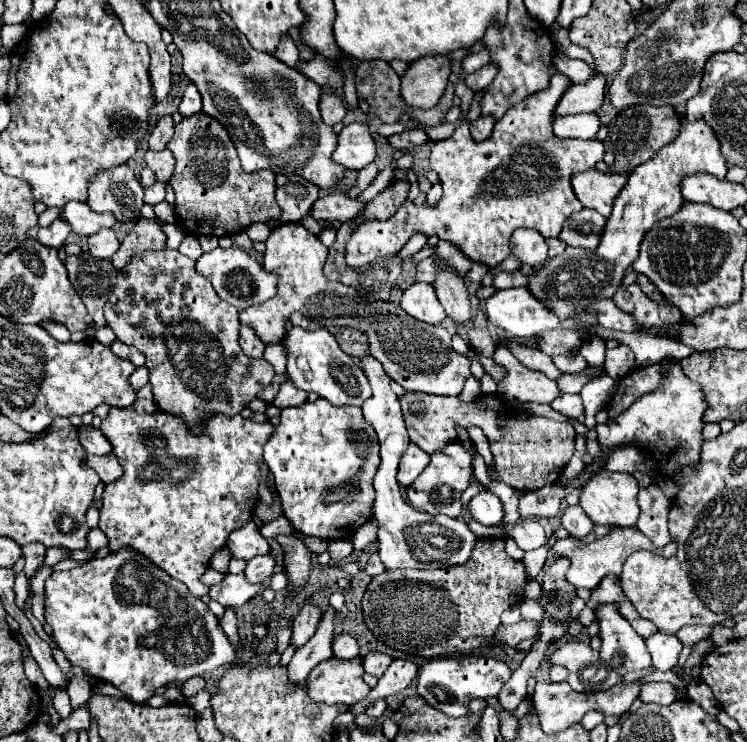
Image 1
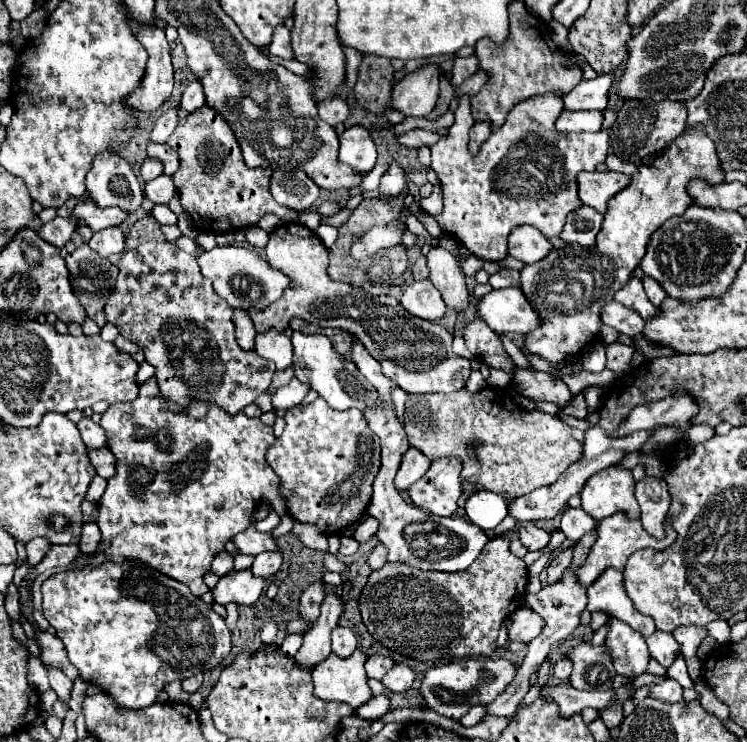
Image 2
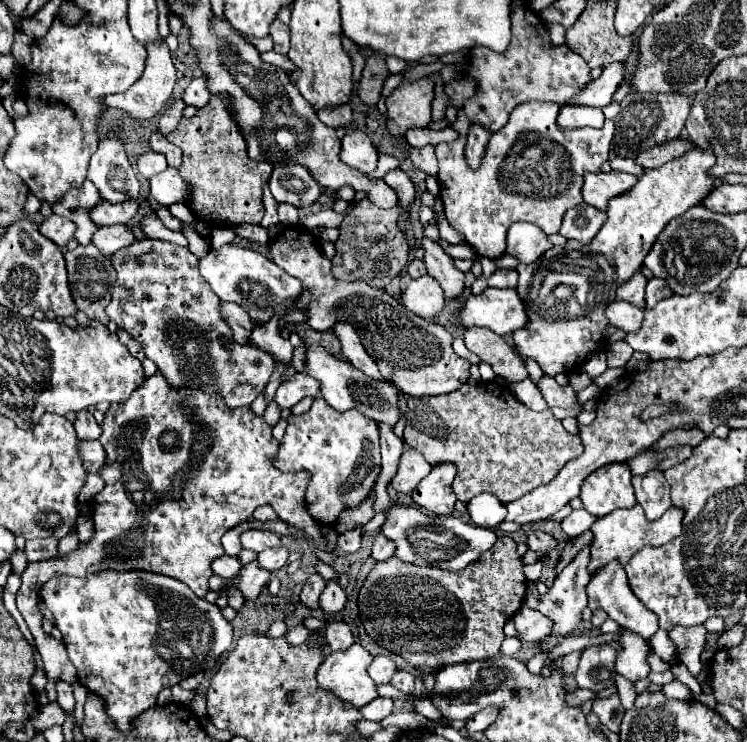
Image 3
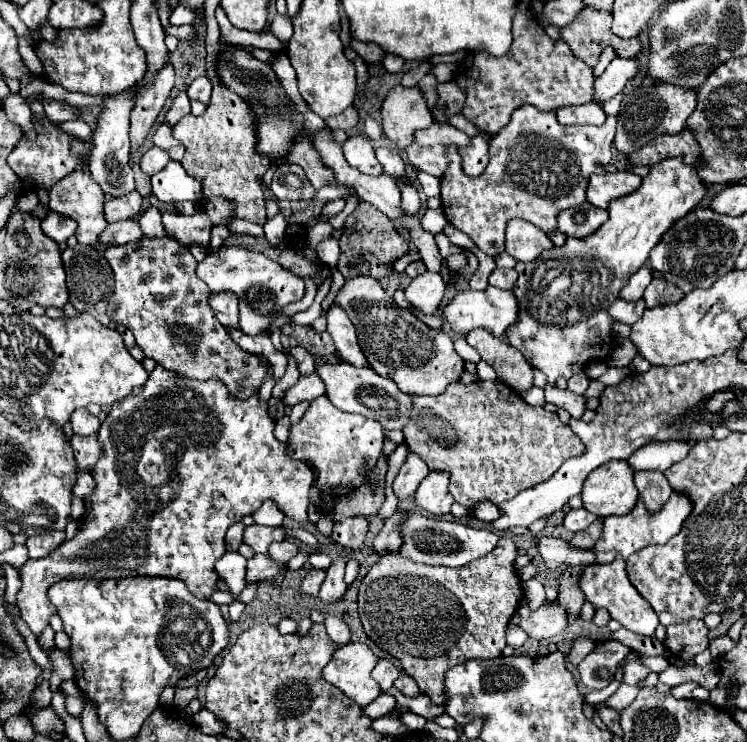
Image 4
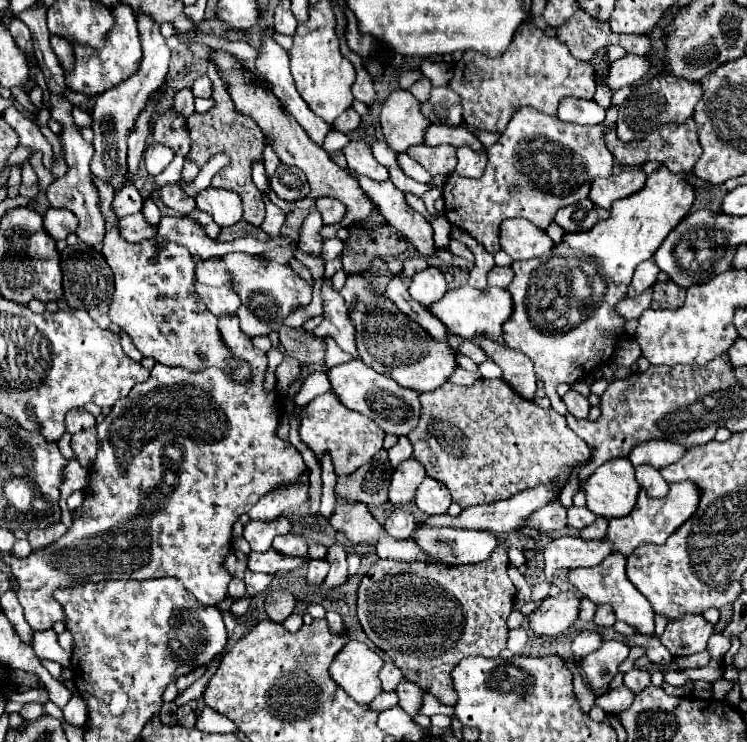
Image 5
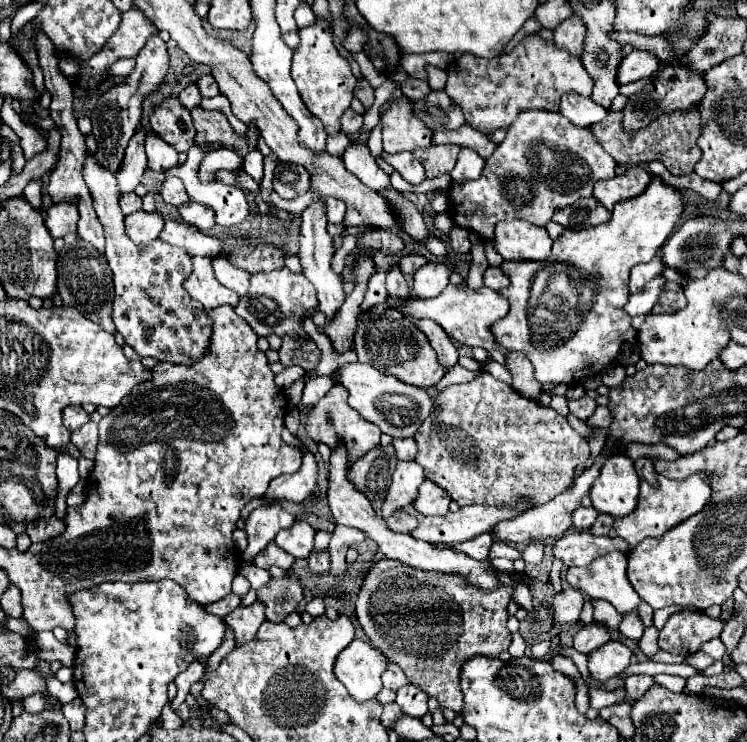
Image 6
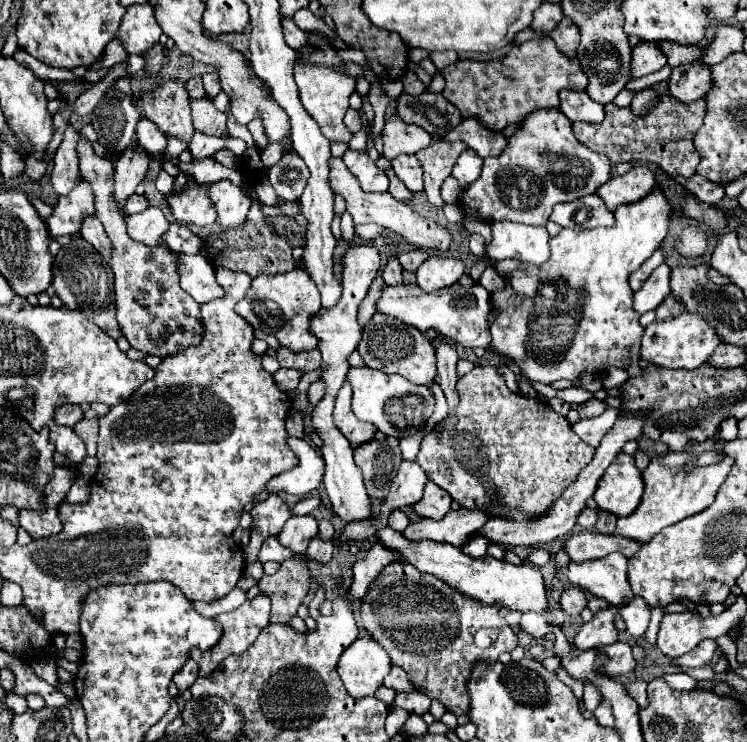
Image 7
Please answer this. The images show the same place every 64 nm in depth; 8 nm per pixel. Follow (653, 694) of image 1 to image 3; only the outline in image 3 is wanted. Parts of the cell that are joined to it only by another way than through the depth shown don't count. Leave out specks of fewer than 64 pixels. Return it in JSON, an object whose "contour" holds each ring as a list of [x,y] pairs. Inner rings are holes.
{"contour":[[[672,680],[670,684],[662,686],[662,692],[664,692],[666,696],[670,696],[670,698],[680,698],[680,700],[690,698],[690,690],[688,690],[684,684],[680,684],[678,680]]]}

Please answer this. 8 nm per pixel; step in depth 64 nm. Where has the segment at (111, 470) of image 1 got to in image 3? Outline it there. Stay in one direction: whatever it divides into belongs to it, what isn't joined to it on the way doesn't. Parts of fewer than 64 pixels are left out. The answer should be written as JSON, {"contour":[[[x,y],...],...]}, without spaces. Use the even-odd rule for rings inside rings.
{"contour":[[[80,442],[80,456],[86,464],[86,472],[98,474],[102,470],[102,464],[106,464],[106,450],[100,442]]]}

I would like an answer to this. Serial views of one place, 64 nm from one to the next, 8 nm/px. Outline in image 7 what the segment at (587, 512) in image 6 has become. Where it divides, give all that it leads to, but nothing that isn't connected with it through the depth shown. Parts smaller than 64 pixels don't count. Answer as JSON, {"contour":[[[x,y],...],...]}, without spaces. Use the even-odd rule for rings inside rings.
{"contour":[[[584,508],[584,512],[578,514],[578,528],[592,530],[594,522],[596,522],[596,510],[592,510],[592,508]]]}

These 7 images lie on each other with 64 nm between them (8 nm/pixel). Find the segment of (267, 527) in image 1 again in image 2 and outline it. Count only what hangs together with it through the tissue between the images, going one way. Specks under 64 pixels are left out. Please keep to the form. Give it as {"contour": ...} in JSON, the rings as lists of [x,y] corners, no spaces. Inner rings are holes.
{"contour":[[[282,515],[280,519],[280,525],[270,532],[274,538],[282,537],[293,530],[294,520],[289,515]]]}

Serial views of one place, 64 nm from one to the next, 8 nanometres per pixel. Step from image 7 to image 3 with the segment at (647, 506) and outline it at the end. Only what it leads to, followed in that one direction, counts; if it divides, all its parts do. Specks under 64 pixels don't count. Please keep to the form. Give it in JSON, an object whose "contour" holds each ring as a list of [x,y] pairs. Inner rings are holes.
{"contour":[[[634,506],[630,510],[614,510],[608,516],[598,518],[592,524],[594,540],[592,540],[592,546],[590,546],[588,574],[594,574],[596,570],[604,568],[612,560],[616,560],[616,562],[620,562],[624,566],[646,544],[650,544],[650,546],[664,546],[664,544],[668,544],[670,540],[680,536],[680,532],[682,532],[682,518],[684,518],[682,510],[674,508],[674,506],[662,518],[658,518],[654,522],[646,520],[646,516],[644,516],[640,506]]]}

